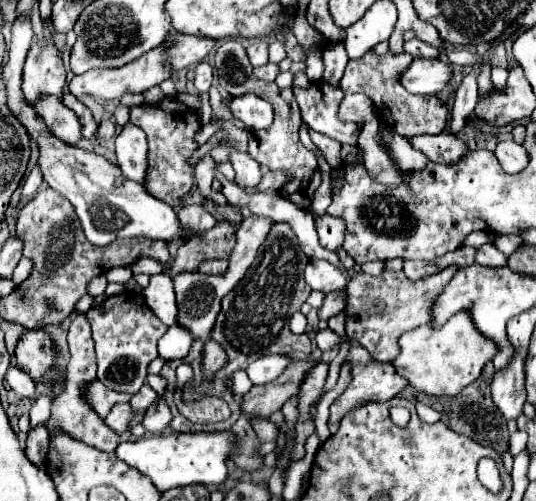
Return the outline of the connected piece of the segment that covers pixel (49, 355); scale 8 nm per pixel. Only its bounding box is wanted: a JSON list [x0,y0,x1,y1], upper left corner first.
[16,331,58,383]

